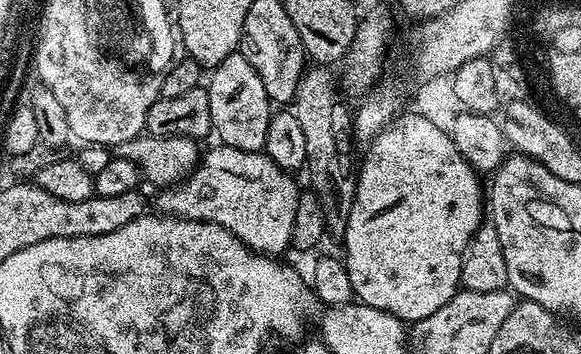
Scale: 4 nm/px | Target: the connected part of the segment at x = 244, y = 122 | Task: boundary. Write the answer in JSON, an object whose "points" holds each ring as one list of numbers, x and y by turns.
{"points":[[239,53,229,55,218,67,212,68,207,79,207,90,211,101,213,131,227,147,244,151,261,151,267,141,267,129,271,118,271,100,259,73]]}

